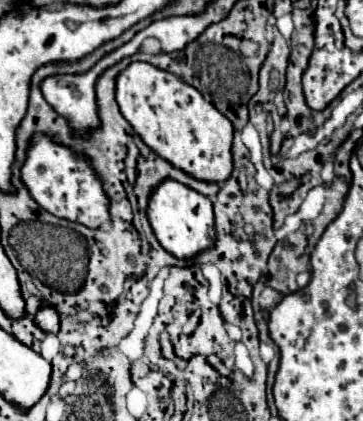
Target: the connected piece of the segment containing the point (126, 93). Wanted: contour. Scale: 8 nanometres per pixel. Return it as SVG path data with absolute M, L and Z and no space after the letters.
M133 61L115 79L115 99L121 115L131 123L135 133L173 167L201 181L219 183L231 175L233 125L213 103L205 101L195 87L151 63Z

